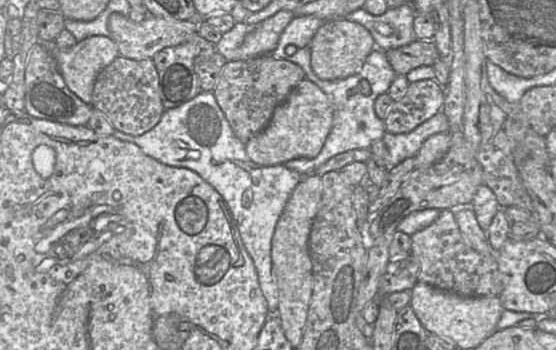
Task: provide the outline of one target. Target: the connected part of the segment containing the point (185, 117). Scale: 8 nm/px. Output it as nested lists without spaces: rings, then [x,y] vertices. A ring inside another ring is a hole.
[[[203,91],[178,107],[164,110],[159,122],[146,133],[132,136],[113,128],[113,137],[137,145],[144,154],[167,166],[194,171],[222,196],[255,265],[269,317],[276,315],[279,304],[271,241],[291,193],[307,175],[322,176],[330,171],[340,171],[352,162],[366,163],[372,157],[369,149],[350,150],[330,158],[311,174],[300,174],[283,164],[260,166],[250,160],[244,144],[233,134],[213,92]]]

